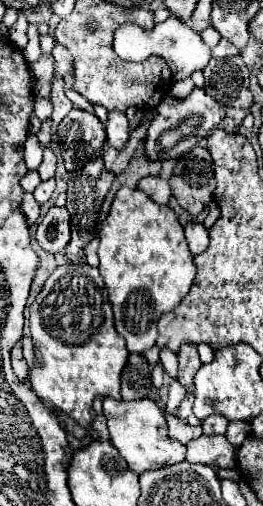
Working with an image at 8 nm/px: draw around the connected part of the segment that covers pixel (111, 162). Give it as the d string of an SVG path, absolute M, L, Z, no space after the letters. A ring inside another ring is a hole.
M146 117L144 123L142 123L140 127L136 127L136 129L130 133L130 141L128 141L128 145L126 145L122 151L104 147L102 159L104 159L106 171L110 171L110 173L114 173L114 175L120 175L120 173L128 167L128 163L130 163L130 159L132 159L132 155L134 155L134 149L136 149L138 141L140 141L140 137L146 137L148 125L150 125L150 119Z

